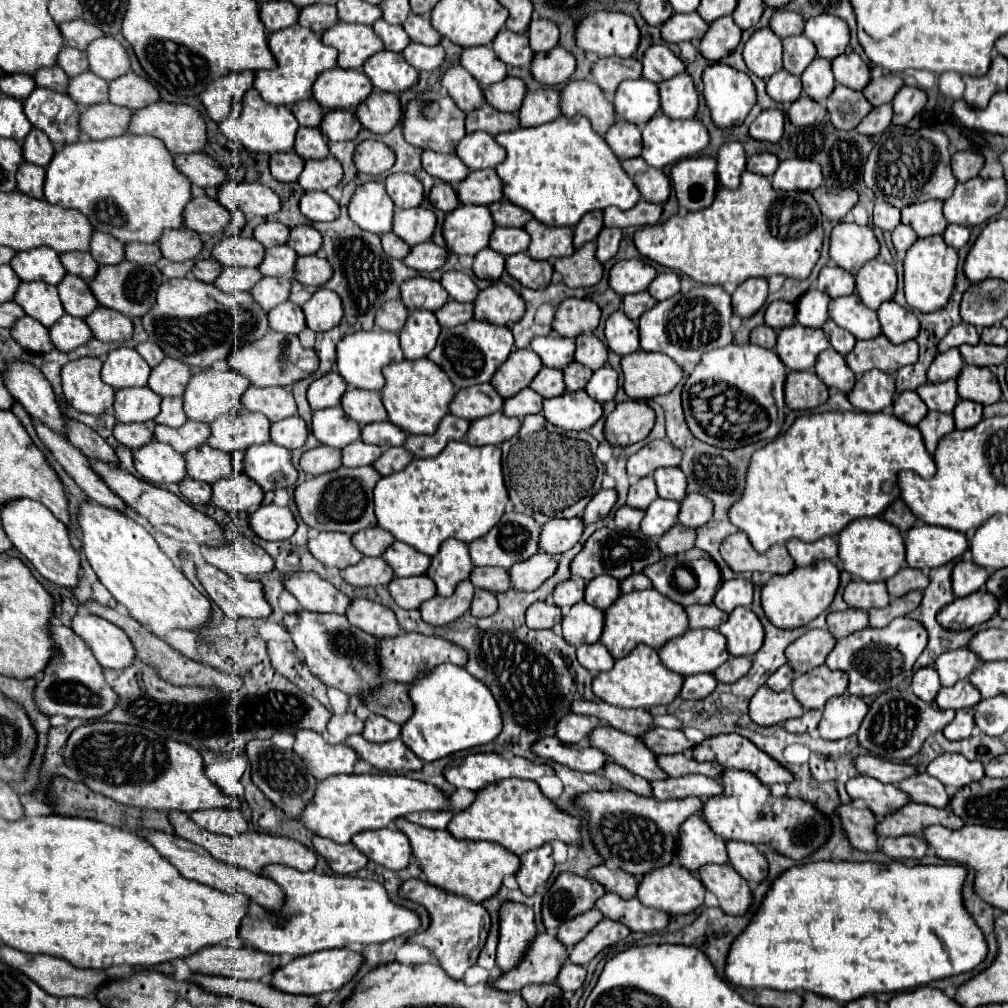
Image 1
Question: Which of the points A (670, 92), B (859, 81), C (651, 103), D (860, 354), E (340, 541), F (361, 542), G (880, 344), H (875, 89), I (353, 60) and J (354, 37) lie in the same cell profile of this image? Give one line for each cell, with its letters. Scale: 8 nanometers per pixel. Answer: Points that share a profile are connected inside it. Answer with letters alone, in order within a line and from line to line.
A
B
C
D G
E
F
H
I J

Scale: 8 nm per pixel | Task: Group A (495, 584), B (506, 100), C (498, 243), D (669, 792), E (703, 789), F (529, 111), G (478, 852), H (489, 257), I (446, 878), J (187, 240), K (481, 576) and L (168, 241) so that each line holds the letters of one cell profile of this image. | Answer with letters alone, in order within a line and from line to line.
A K
B
C
D E
F
G I
H
J L

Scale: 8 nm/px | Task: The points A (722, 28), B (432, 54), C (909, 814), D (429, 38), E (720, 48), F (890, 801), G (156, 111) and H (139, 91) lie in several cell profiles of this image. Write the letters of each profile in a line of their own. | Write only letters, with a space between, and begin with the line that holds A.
A E
B
C
D
F
G
H

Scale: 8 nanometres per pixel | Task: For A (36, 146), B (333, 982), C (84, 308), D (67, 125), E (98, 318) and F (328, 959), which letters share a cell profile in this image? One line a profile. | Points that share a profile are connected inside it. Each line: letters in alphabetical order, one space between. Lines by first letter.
A
B F
C
D
E

